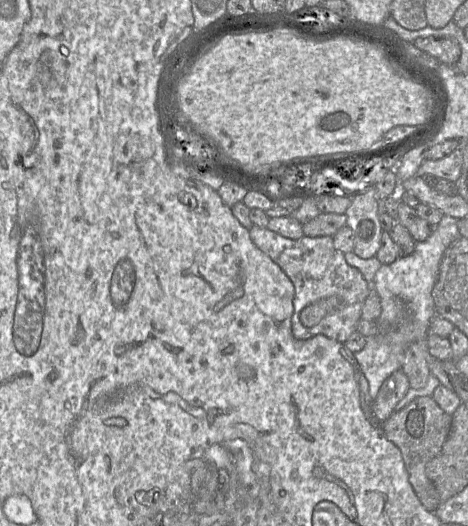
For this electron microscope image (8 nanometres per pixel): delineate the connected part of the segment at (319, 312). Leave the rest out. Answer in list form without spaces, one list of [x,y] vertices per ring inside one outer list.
[[[254,225],[250,238],[257,248],[268,255],[288,276],[294,285],[294,312],[291,320],[292,334],[298,340],[324,335],[344,343],[356,332],[362,308],[370,291],[362,273],[350,266],[345,254],[337,250],[333,237],[307,237],[293,240]]]

